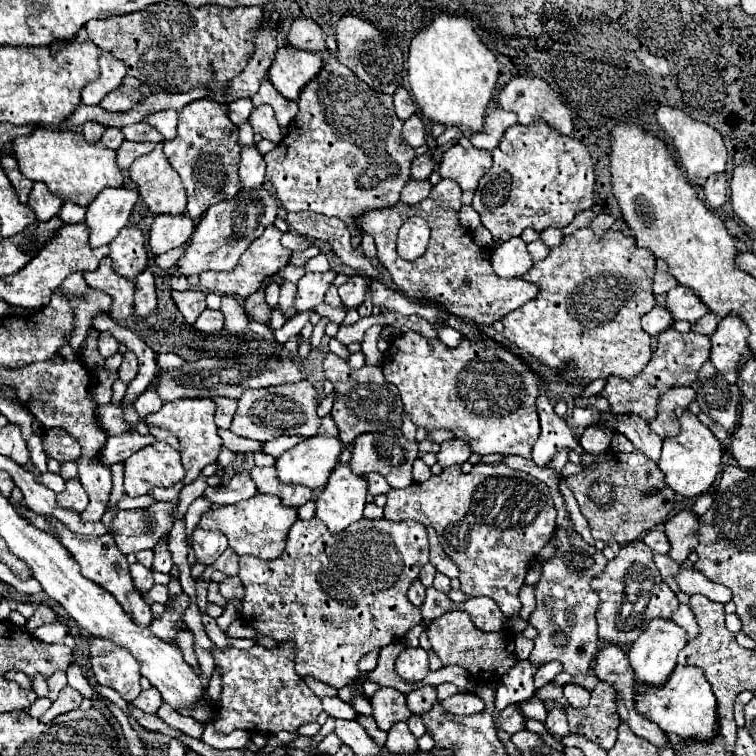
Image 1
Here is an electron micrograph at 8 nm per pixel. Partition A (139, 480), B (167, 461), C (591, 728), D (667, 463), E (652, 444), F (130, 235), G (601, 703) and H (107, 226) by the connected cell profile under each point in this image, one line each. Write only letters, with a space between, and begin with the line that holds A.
A B
C G
D
E
F
H

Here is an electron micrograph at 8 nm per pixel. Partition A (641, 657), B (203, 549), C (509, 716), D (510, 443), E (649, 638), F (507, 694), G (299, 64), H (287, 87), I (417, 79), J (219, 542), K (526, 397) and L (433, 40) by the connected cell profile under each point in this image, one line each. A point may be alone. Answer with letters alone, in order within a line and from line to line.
A E
B J
C
D K
F
G H
I L

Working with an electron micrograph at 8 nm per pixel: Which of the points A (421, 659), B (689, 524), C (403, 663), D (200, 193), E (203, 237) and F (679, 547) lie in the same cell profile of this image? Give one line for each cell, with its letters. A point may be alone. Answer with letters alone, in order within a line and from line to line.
A C
B F
D
E

